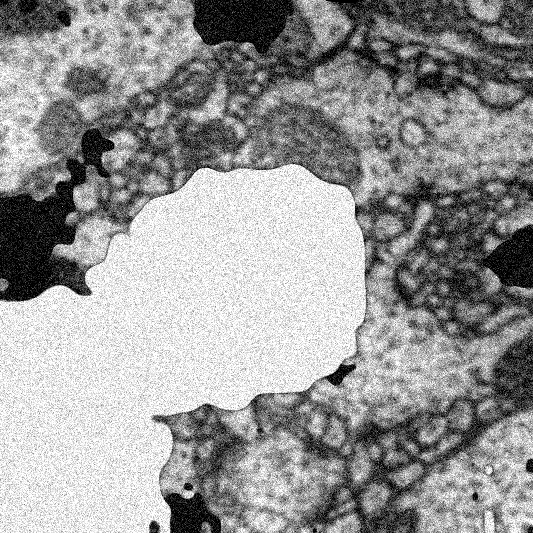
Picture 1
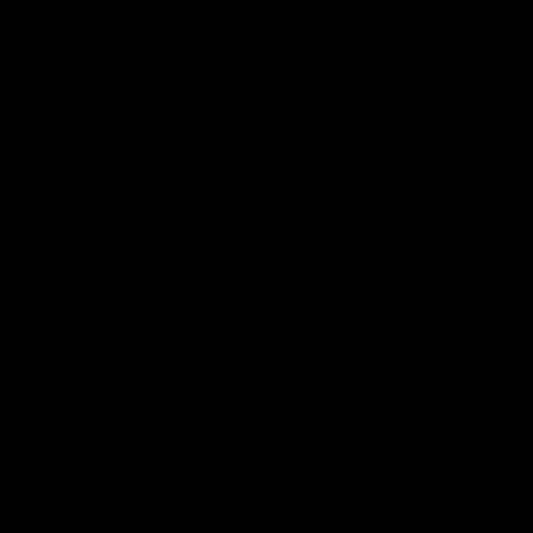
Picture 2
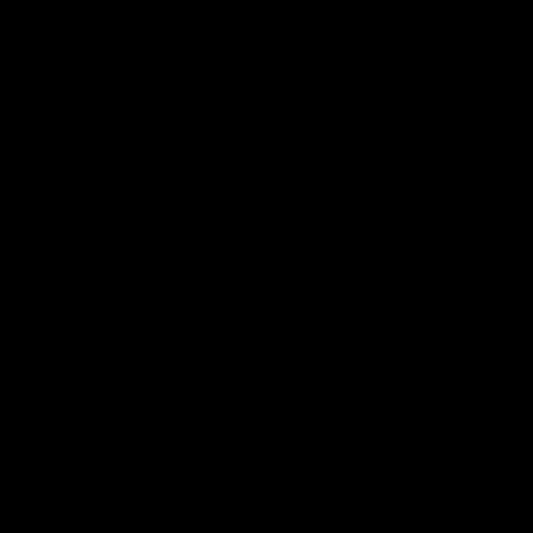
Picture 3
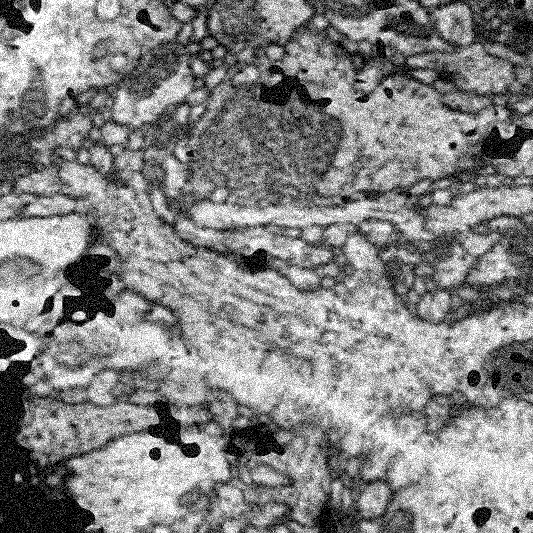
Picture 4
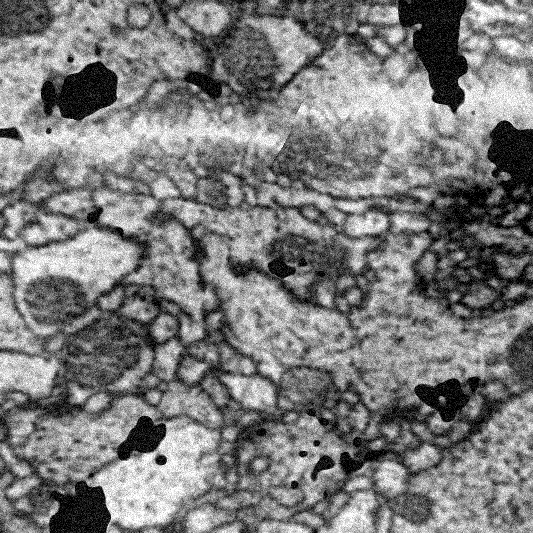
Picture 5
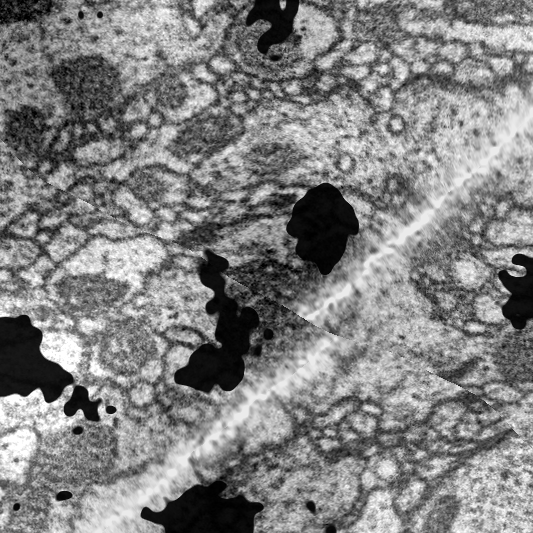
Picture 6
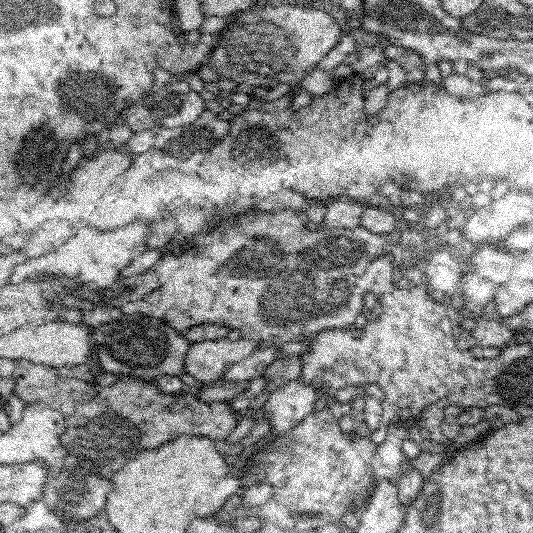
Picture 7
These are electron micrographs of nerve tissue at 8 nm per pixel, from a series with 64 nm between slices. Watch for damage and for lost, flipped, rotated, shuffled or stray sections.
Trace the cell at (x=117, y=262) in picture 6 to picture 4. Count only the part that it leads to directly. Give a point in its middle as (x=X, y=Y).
(x=19, y=255)

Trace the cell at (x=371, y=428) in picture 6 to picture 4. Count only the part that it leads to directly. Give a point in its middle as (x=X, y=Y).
(x=354, y=441)

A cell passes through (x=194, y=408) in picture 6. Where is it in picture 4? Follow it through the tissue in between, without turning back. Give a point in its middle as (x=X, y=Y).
(x=185, y=387)

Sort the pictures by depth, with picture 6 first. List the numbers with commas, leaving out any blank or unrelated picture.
6, 7, 1, 5, 4

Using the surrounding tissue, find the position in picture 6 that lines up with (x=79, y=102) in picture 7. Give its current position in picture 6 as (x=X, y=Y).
(x=68, y=86)

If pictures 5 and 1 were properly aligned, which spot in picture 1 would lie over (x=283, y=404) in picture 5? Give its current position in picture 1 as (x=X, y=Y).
(x=257, y=421)

